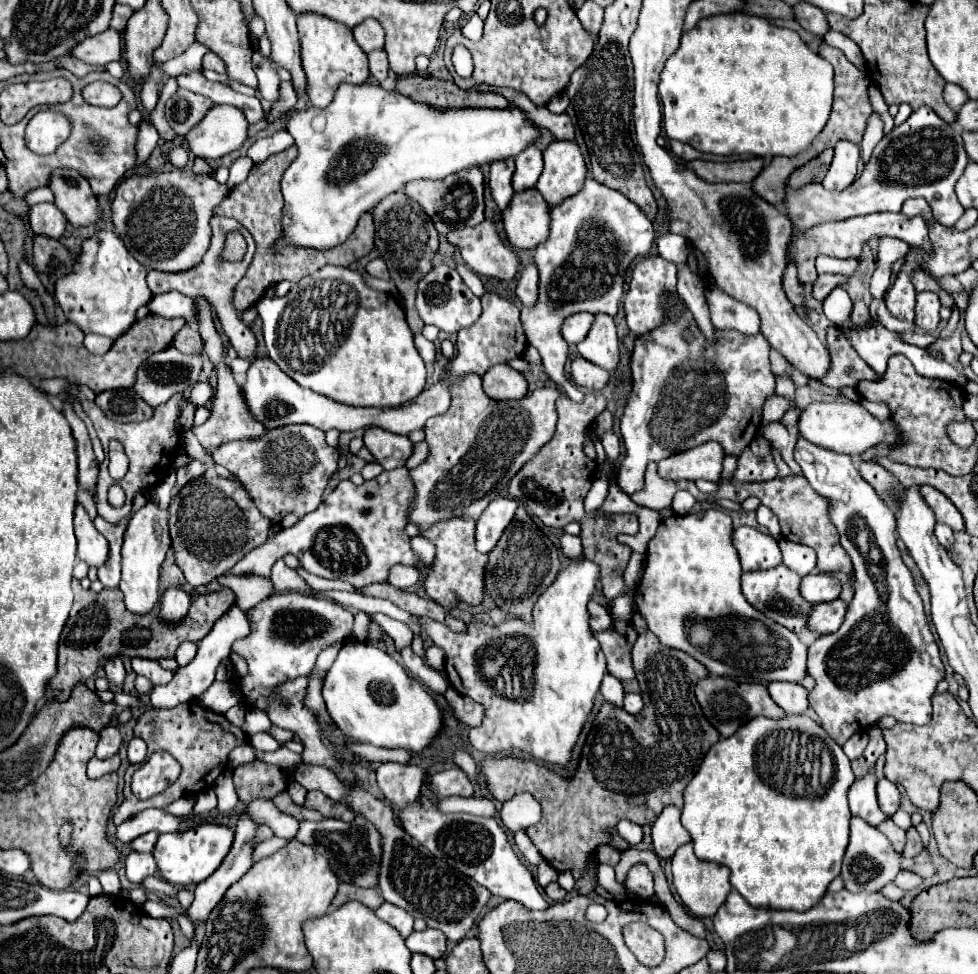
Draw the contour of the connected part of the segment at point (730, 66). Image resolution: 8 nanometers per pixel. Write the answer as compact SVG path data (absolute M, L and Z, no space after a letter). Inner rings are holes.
M714 14L708 18L702 18L692 30L682 34L682 42L678 46L678 50L668 58L662 74L660 74L660 98L664 104L664 128L670 140L680 140L686 142L690 146L694 146L696 150L702 152L712 152L712 154L754 154L754 156L796 156L798 152L806 150L810 146L810 142L816 138L816 134L824 128L828 116L830 116L830 108L832 108L832 90L834 90L834 82L832 82L834 70L832 64L826 62L822 56L818 56L816 52L812 52L802 38L798 36L798 32L790 30L790 28L778 28L768 24L764 18L758 16L748 16L748 14Z

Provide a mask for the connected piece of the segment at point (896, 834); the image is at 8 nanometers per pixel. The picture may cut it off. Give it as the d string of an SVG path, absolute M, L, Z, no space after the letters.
M886 820L884 824L880 824L880 826L876 826L882 834L886 834L886 838L892 842L892 846L898 850L898 852L902 852L904 850L904 844L906 844L906 830L902 830L902 828L898 828L892 820Z

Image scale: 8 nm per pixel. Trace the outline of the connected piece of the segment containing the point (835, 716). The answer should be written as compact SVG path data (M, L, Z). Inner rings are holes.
M798 436L794 458L810 486L832 500L830 520L838 528L844 550L854 560L856 574L856 594L848 604L842 626L834 634L820 636L808 648L808 674L816 680L810 706L838 746L844 746L850 736L874 726L884 716L894 716L898 722L926 724L930 720L930 698L944 678L944 664L914 578L896 546L894 512L860 476L850 456L828 452ZM884 656L902 658L900 666L886 676Z

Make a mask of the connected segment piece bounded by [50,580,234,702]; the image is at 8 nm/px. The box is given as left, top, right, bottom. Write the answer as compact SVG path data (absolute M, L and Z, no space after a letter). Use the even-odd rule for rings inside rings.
M72 582L74 590L74 604L70 610L70 618L64 626L64 632L60 636L60 648L58 648L58 672L50 680L50 690L54 694L54 700L66 702L70 698L70 692L74 684L82 682L84 678L90 678L100 662L106 662L112 656L140 656L150 660L170 658L174 656L176 648L190 640L200 642L214 626L214 622L234 604L234 596L230 588L222 588L218 592L202 594L198 600L192 602L188 616L178 626L166 626L158 620L158 608L152 612L152 616L132 616L124 608L122 592L118 588L104 588L100 594L94 594L92 590L80 588L80 582Z

